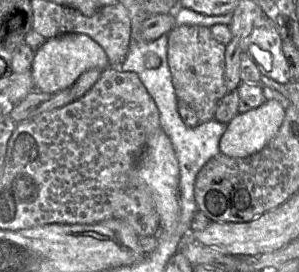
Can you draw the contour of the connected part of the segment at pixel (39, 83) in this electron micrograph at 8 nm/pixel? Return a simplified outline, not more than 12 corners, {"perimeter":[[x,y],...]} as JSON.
{"perimeter":[[80,33],[47,39],[32,64],[34,90],[55,94],[109,67]]}

